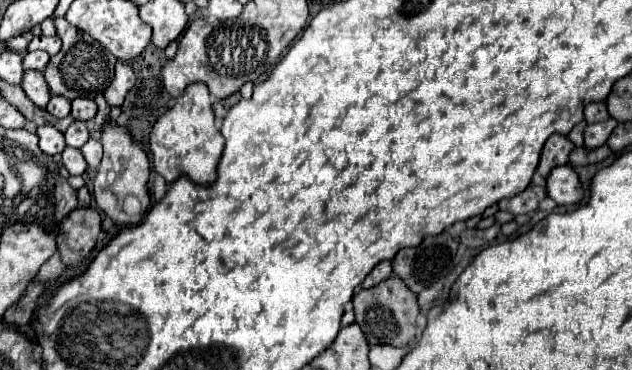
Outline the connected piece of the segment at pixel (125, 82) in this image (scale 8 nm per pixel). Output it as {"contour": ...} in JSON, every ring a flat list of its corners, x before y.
{"contour":[[118,62,116,64,116,76,112,80,112,84,108,86,108,90,104,92,104,98,108,102,108,106,122,106,128,90,134,86,134,72,128,64]]}

